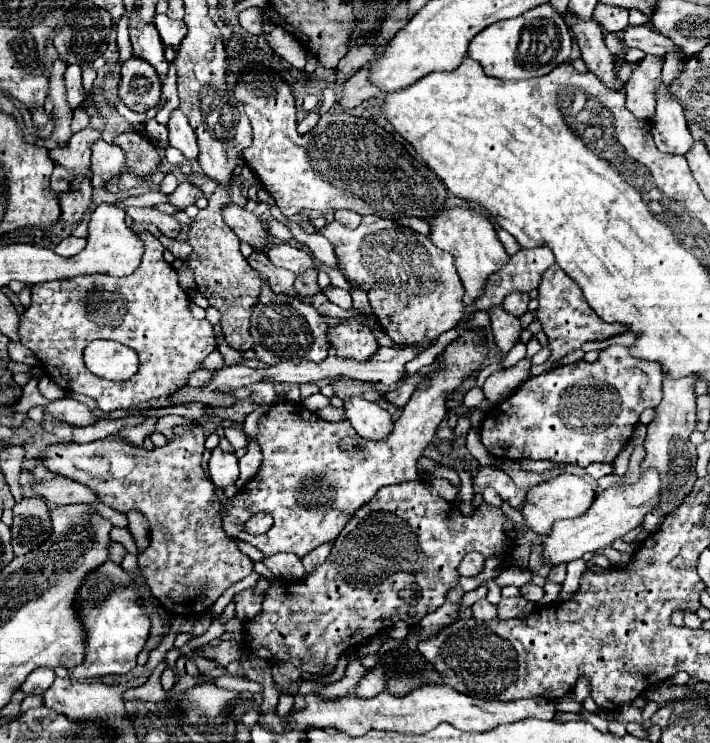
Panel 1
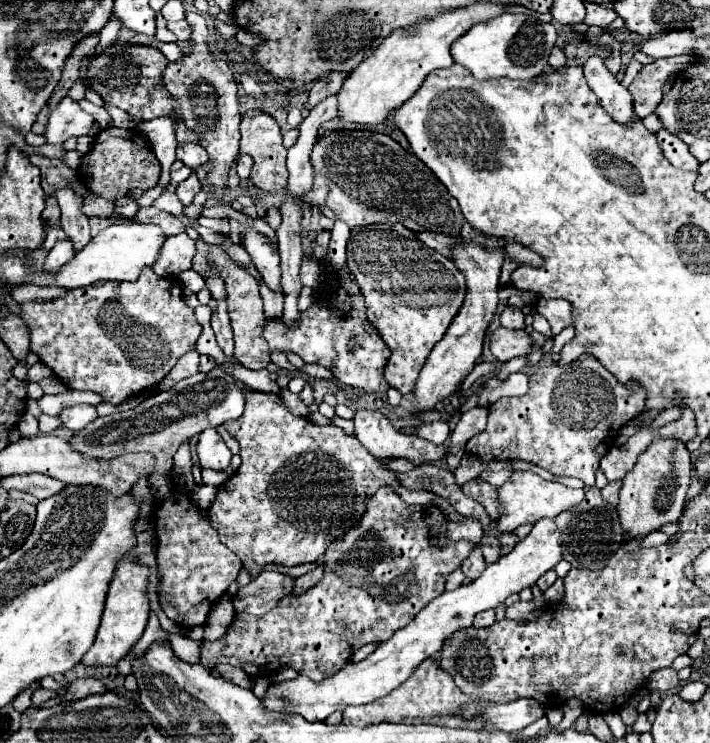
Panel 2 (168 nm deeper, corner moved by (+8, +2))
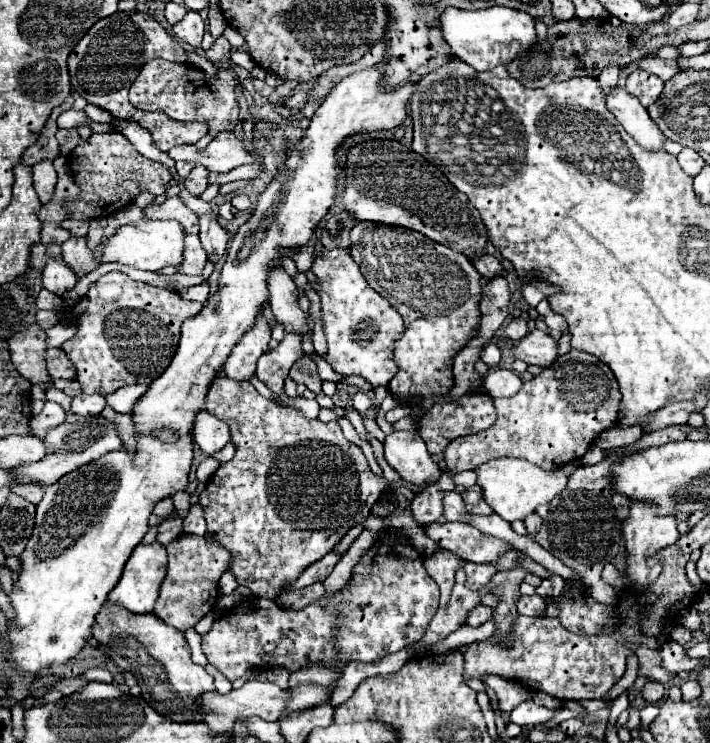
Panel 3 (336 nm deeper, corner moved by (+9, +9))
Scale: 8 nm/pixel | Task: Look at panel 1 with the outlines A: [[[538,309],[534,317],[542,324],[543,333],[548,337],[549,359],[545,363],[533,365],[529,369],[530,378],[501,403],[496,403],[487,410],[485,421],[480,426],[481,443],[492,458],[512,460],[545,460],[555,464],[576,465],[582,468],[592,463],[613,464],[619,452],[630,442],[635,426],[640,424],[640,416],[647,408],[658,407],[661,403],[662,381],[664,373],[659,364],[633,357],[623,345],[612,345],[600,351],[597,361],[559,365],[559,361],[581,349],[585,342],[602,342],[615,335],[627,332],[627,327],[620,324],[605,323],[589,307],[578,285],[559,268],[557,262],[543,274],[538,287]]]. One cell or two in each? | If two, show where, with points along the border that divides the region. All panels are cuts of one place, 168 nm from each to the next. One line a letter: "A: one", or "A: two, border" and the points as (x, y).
A: two, border (558, 365), (544, 371), (530, 377)

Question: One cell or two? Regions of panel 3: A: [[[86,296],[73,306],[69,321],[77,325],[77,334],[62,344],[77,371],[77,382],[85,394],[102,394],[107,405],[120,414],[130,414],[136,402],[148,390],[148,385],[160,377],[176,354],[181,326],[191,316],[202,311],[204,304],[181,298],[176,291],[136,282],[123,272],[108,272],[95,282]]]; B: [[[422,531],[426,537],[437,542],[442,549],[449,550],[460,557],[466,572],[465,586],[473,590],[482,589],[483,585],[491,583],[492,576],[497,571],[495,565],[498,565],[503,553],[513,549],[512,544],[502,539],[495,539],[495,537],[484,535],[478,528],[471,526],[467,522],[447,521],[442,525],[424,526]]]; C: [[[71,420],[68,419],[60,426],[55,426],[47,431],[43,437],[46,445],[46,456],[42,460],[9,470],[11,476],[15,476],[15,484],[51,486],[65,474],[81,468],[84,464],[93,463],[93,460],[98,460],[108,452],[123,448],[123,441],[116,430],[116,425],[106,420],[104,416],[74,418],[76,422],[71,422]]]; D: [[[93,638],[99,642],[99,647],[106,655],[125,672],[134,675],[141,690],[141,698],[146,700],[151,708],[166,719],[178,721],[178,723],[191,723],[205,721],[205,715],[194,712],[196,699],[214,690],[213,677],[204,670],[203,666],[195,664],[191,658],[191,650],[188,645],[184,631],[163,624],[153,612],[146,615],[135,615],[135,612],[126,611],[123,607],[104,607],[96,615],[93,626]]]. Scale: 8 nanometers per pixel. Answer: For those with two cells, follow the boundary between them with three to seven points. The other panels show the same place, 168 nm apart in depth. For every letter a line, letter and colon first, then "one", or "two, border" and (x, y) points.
A: two, border (147, 385), (145, 383), (131, 383), (119, 387), (105, 396)
B: two, border (462, 562), (474, 561), (477, 563), (490, 563), (494, 566)
C: one
D: one

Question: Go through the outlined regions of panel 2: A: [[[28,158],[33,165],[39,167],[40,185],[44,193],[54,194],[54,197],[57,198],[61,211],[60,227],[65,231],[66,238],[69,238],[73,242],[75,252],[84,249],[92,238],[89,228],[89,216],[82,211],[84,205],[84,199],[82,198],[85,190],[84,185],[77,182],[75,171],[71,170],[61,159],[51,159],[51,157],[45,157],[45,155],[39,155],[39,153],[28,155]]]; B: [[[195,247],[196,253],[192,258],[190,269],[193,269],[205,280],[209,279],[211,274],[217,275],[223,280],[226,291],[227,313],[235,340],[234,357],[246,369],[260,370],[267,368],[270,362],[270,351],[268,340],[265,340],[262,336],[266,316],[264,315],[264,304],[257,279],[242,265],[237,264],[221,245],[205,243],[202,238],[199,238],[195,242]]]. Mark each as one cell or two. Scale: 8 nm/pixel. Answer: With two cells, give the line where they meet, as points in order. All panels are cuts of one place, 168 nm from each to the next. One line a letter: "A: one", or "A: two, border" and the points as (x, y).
A: two, border (54, 193), (57, 188), (70, 182), (74, 190), (81, 196)
B: one

